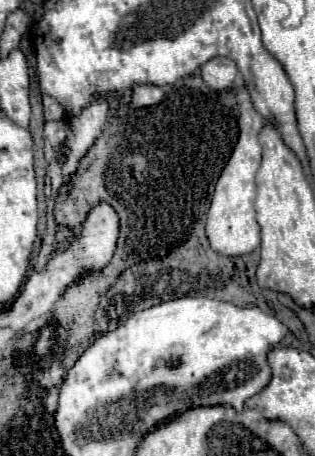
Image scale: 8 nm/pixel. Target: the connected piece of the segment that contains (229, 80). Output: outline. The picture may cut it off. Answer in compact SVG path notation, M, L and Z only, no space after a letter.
M211 58L201 66L201 76L205 84L217 92L235 86L237 82L237 66L231 58Z

